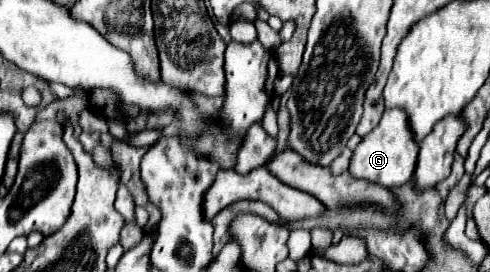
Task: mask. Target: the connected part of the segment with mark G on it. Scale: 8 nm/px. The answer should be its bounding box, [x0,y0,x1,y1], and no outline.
[348,108,418,188]

